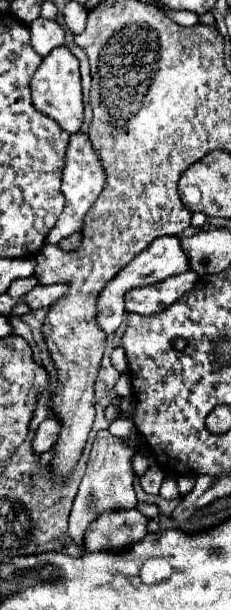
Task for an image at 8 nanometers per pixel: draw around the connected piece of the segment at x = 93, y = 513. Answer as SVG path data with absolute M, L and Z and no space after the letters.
M101 430L93 442L93 450L89 456L87 472L81 480L79 492L75 496L71 516L69 516L69 536L77 540L77 546L83 548L83 538L89 528L89 524L109 510L131 510L137 506L135 490L133 490L133 468L131 460L137 454L135 448L131 448L123 438L115 438L109 434L109 430Z

